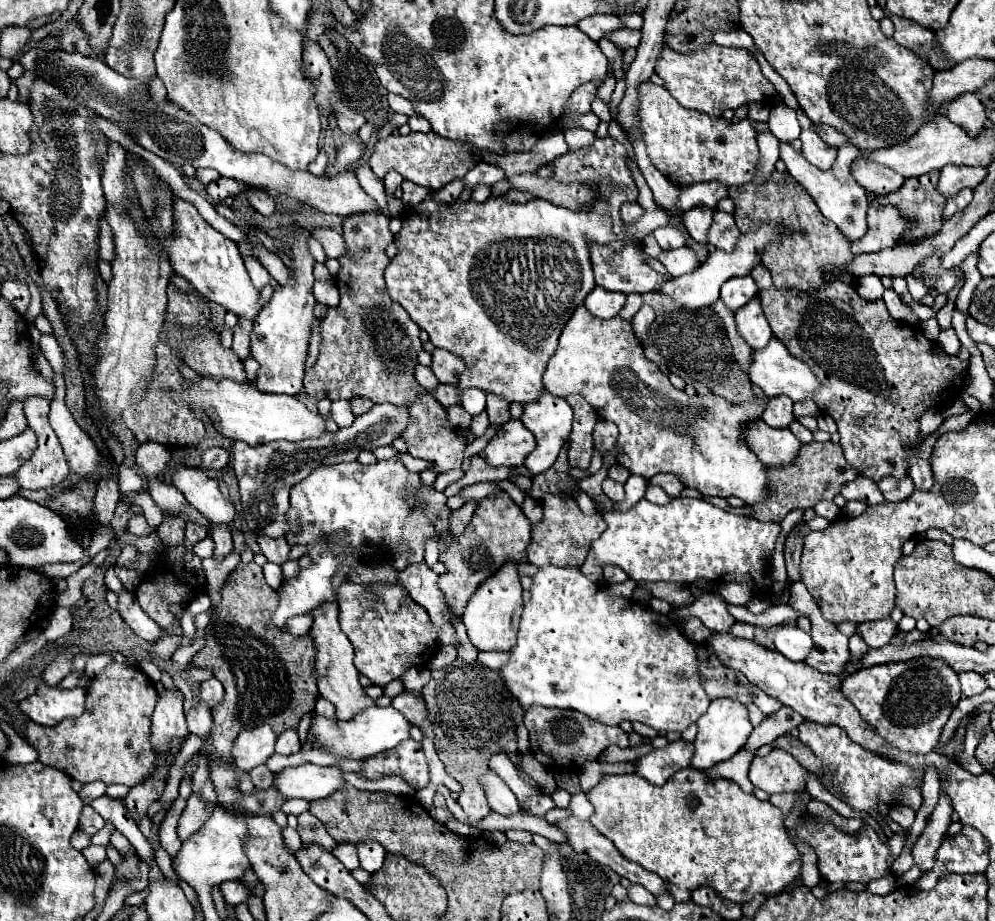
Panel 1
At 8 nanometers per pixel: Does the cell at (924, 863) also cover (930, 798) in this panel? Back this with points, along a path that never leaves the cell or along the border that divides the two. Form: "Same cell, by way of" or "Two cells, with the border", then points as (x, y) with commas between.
Two cells, with the border (912, 846), (924, 831), (927, 820), (938, 805), (941, 793)

